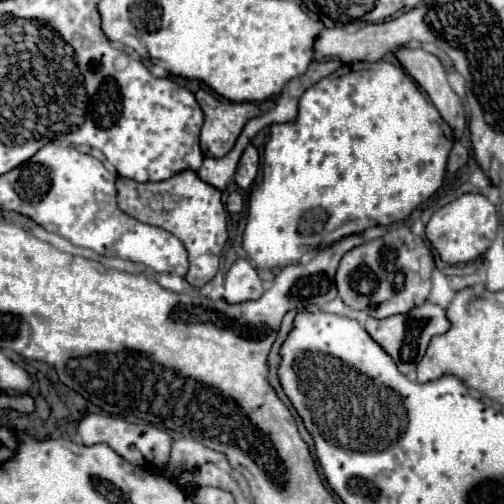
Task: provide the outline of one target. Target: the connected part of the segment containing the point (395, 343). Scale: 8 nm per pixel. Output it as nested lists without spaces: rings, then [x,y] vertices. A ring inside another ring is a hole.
[[[433,302],[421,304],[421,306],[413,308],[409,314],[397,314],[397,316],[389,316],[383,320],[369,318],[365,322],[365,330],[369,332],[369,336],[395,360],[401,374],[415,370],[415,366],[419,364],[419,360],[423,358],[423,354],[429,346],[429,340],[437,334],[447,332],[449,328],[451,328],[451,322],[449,322],[445,310]]]

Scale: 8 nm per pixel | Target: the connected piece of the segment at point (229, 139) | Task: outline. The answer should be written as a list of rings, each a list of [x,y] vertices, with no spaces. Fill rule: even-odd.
[[[199,90],[195,96],[205,114],[205,124],[201,130],[203,156],[211,154],[221,158],[233,148],[243,126],[251,118],[259,116],[259,108],[253,102],[219,100],[207,90]]]

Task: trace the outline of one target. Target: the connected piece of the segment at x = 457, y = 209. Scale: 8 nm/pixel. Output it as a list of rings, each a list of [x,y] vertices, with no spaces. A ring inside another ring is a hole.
[[[479,192],[463,194],[457,200],[445,204],[443,208],[435,210],[427,224],[427,240],[439,252],[441,260],[447,264],[471,262],[477,256],[485,254],[487,248],[493,244],[495,234],[497,234],[495,206]]]

